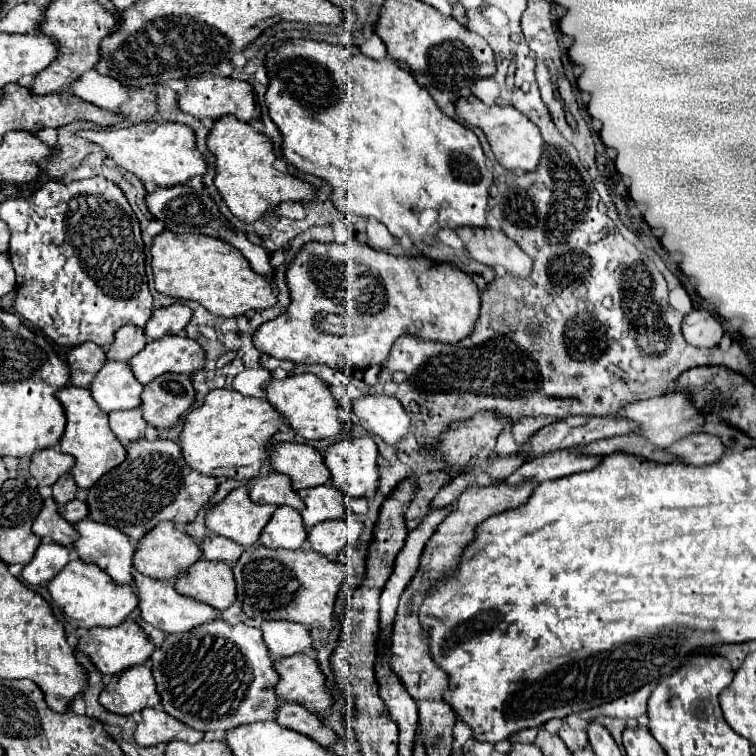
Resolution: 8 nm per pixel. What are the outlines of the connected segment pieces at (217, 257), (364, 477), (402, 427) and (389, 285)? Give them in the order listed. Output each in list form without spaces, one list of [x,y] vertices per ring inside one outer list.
[[[162,231],[154,237],[150,253],[156,291],[162,295],[198,301],[210,313],[220,317],[238,317],[250,309],[268,309],[276,303],[268,279],[254,273],[238,249],[214,237]]]
[[[342,437],[326,449],[324,461],[326,461],[326,467],[332,473],[332,483],[338,489],[342,489],[344,495],[364,497],[364,495],[378,489],[376,457],[378,457],[378,447],[376,447],[372,437],[354,437],[354,439],[352,437]]]
[[[362,395],[360,399],[344,397],[340,405],[350,405],[360,425],[382,437],[388,445],[396,445],[410,429],[410,417],[400,401],[388,395]]]
[[[358,239],[348,243],[306,243],[294,261],[286,267],[286,285],[290,289],[290,307],[280,317],[266,321],[254,333],[254,345],[276,359],[292,363],[322,363],[338,367],[382,365],[390,347],[400,335],[418,335],[426,341],[454,343],[474,327],[480,309],[480,293],[470,275],[450,263],[434,263],[426,257],[394,257],[360,245]]]

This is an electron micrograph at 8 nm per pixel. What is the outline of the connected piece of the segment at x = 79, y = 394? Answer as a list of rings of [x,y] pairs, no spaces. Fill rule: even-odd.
[[[66,385],[56,393],[56,397],[66,413],[66,429],[60,439],[60,451],[74,457],[74,465],[70,469],[72,477],[78,487],[88,489],[90,485],[94,485],[94,481],[98,481],[98,477],[102,477],[102,473],[108,473],[114,465],[120,465],[124,461],[126,449],[110,431],[108,415],[98,407],[88,389]]]

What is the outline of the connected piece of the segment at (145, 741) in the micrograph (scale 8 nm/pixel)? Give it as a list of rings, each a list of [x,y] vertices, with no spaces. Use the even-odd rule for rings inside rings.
[[[144,709],[142,721],[136,727],[134,739],[142,747],[152,747],[158,743],[168,743],[174,739],[186,741],[186,743],[198,743],[204,737],[204,733],[190,729],[182,721],[166,715],[162,709]]]

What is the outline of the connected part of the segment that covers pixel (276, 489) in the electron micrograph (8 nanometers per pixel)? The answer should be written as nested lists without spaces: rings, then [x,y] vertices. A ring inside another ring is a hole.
[[[270,473],[264,477],[258,477],[250,487],[250,499],[254,503],[274,503],[274,505],[290,505],[298,511],[302,511],[302,501],[298,493],[292,489],[290,477],[282,473]]]

